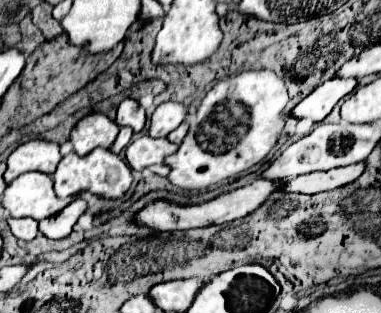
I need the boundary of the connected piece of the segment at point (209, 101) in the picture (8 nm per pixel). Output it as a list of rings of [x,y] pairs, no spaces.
[[[244,70],[212,86],[204,96],[190,132],[178,152],[166,158],[172,168],[168,180],[182,190],[212,190],[246,174],[274,148],[282,128],[282,110],[288,104],[284,80],[274,70]]]

